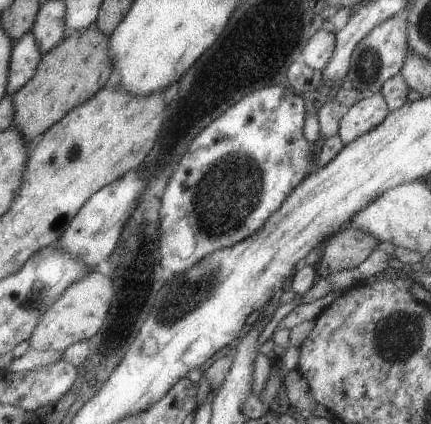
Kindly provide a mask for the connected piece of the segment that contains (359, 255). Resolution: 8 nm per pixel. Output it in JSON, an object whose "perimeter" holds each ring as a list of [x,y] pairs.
{"perimeter":[[[354,228],[340,229],[326,242],[324,254],[316,266],[322,278],[328,278],[331,273],[341,269],[358,267],[380,243],[369,233]]]}

